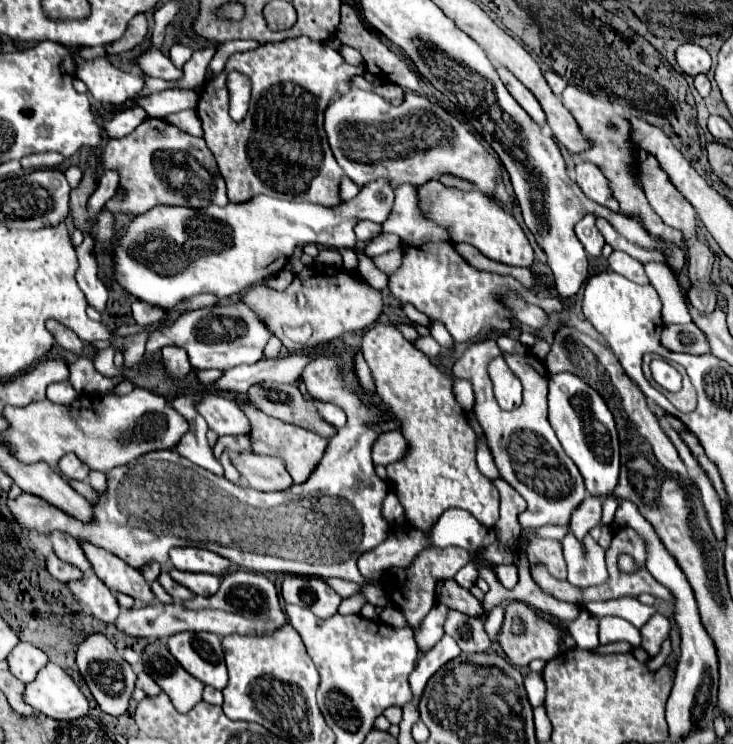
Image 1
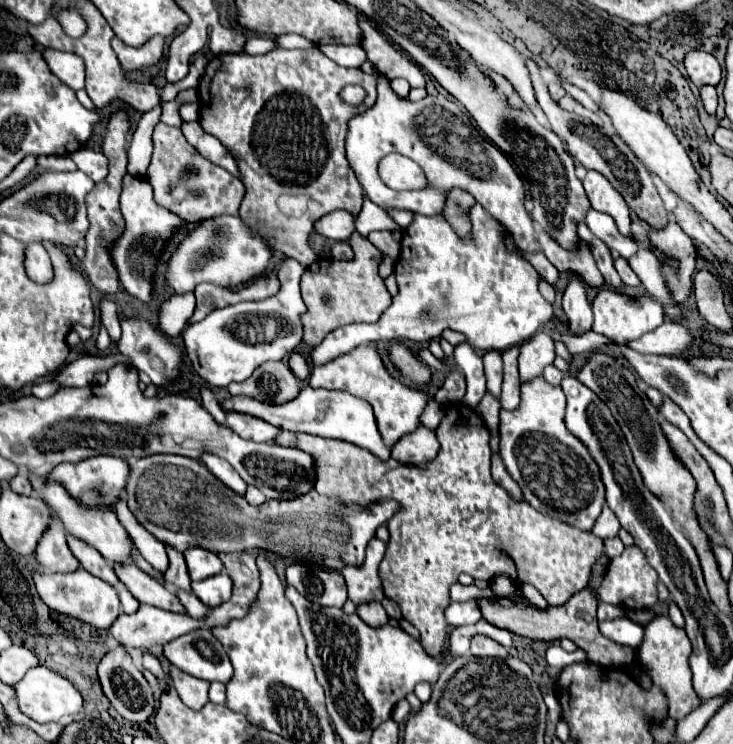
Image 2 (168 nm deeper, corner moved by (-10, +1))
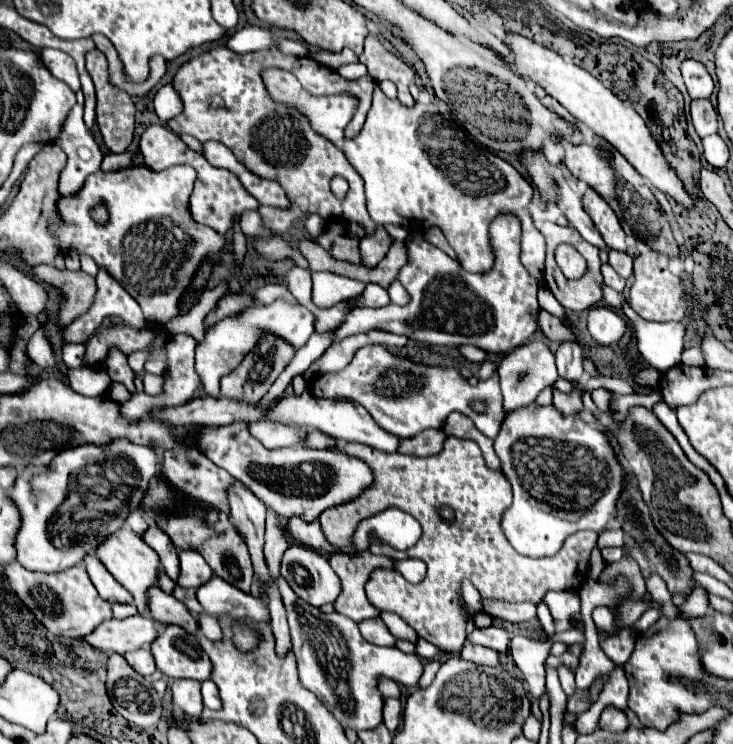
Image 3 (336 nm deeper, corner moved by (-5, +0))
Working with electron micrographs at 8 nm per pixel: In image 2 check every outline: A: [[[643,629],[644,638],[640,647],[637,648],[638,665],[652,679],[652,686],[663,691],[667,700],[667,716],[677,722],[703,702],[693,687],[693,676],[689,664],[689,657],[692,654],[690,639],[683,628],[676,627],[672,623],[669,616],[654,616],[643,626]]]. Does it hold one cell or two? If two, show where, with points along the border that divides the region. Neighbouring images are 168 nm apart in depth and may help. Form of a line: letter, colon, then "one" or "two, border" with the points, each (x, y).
A: one

